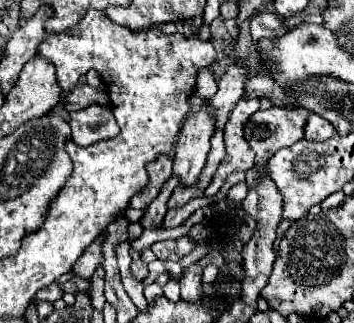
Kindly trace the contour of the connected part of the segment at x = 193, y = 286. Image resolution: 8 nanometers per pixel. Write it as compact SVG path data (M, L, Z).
M192 263L184 269L184 277L180 281L180 299L186 303L198 303L202 299L202 287L200 287L202 267L198 263Z

